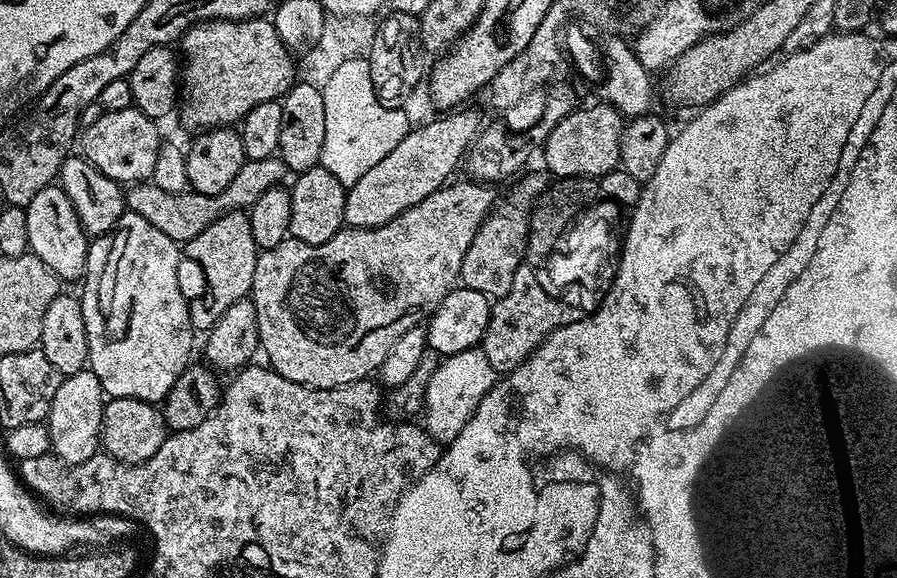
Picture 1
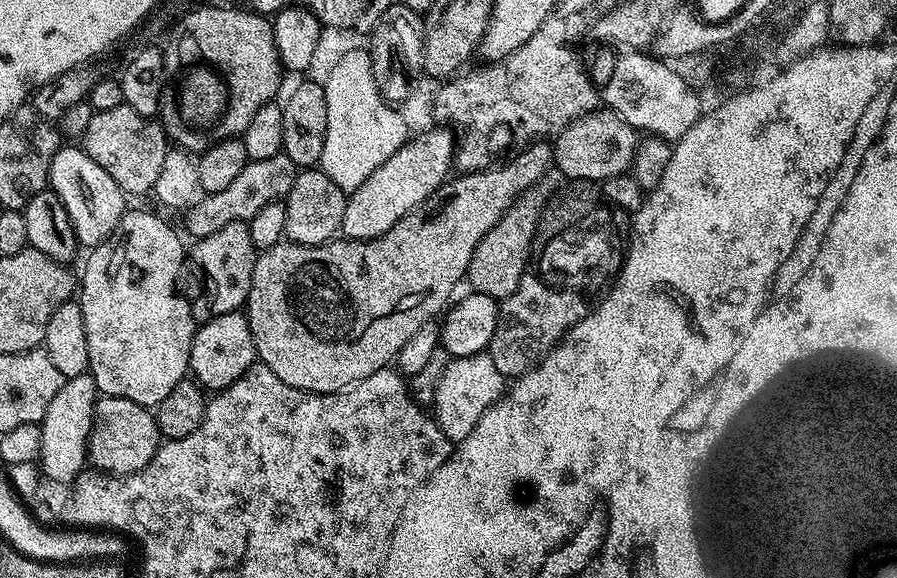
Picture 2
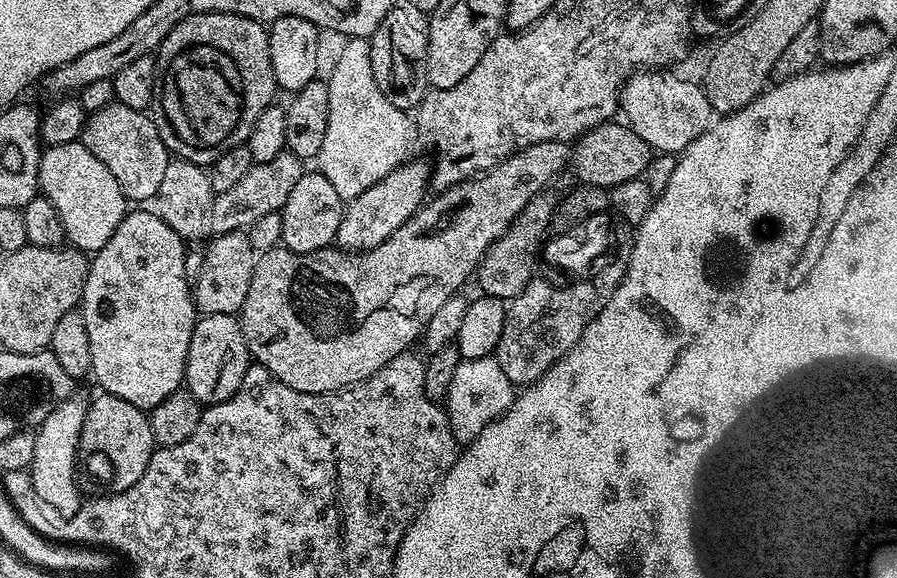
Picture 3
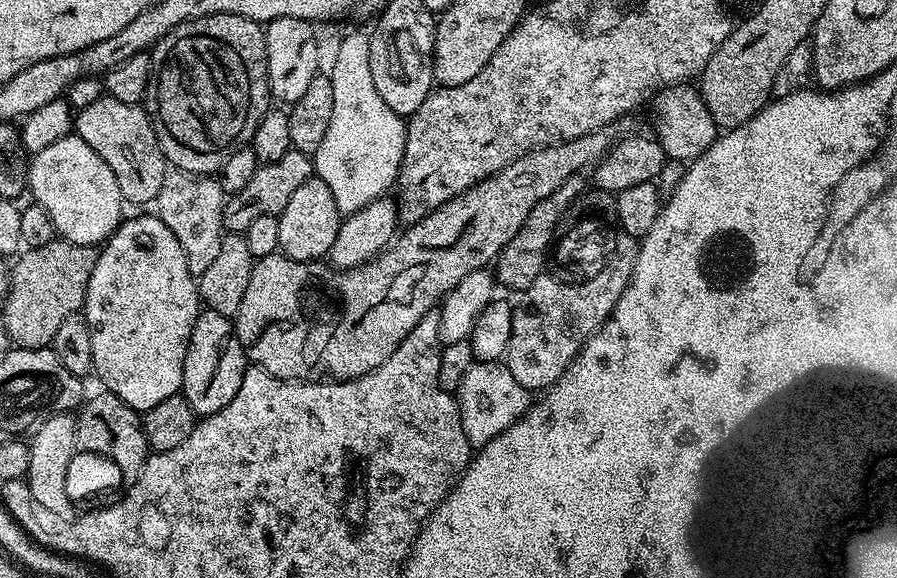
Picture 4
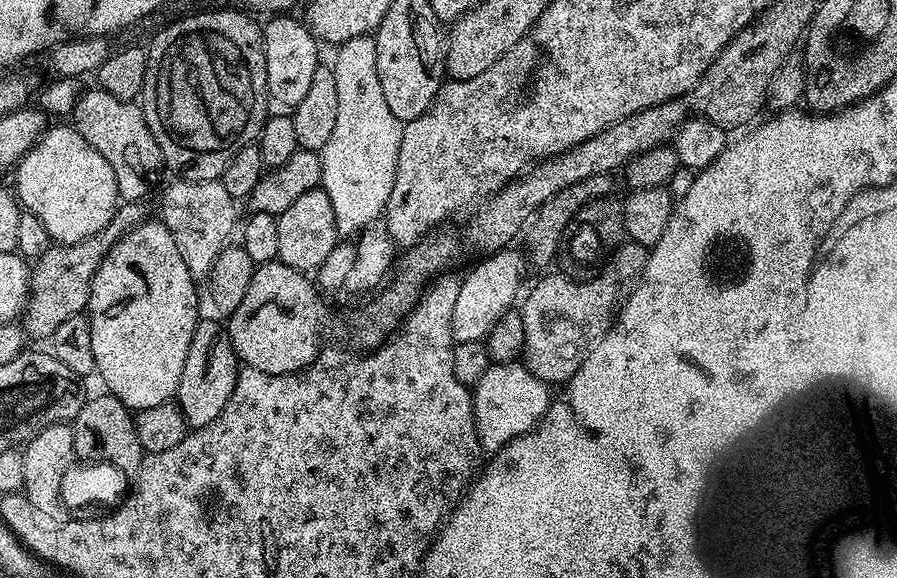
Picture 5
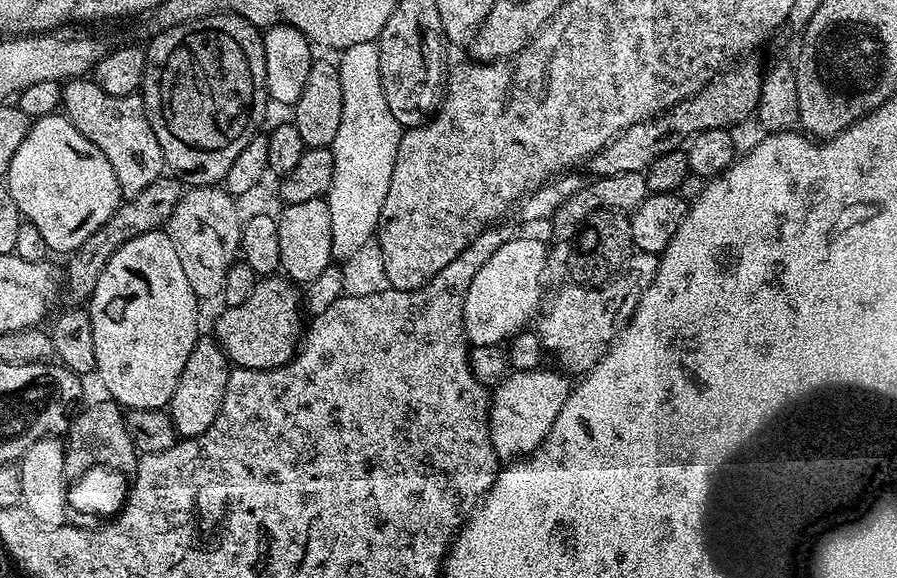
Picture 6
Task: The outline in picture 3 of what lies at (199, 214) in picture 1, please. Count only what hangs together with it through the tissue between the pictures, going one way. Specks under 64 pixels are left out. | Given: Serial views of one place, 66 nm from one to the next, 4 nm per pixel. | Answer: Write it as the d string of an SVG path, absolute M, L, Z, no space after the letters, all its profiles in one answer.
M285 150L270 162L253 164L250 170L230 190L217 192L212 197L212 209L208 215L211 231L217 236L227 232L246 230L258 218L265 214L274 214L284 207L290 190L298 183L298 178L306 171L305 161L300 160L293 152Z

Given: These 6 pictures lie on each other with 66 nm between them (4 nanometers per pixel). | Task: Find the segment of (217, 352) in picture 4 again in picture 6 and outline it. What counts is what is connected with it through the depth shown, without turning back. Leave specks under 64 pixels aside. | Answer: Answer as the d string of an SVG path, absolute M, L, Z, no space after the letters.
M201 335L194 350L190 350L190 358L186 358L182 378L178 378L178 386L174 386L172 401L166 409L172 415L177 437L197 436L210 430L214 418L218 418L218 410L222 410L222 398L226 398L229 371L230 361L222 345L211 335Z

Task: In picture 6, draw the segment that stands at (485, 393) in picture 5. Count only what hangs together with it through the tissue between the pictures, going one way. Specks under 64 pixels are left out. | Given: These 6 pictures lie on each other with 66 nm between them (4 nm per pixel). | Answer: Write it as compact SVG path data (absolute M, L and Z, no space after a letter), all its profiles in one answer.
M547 366L533 368L531 372L509 371L490 396L488 429L492 445L501 461L511 462L530 456L532 451L550 434L562 402L570 391L569 377L563 371L551 372Z

